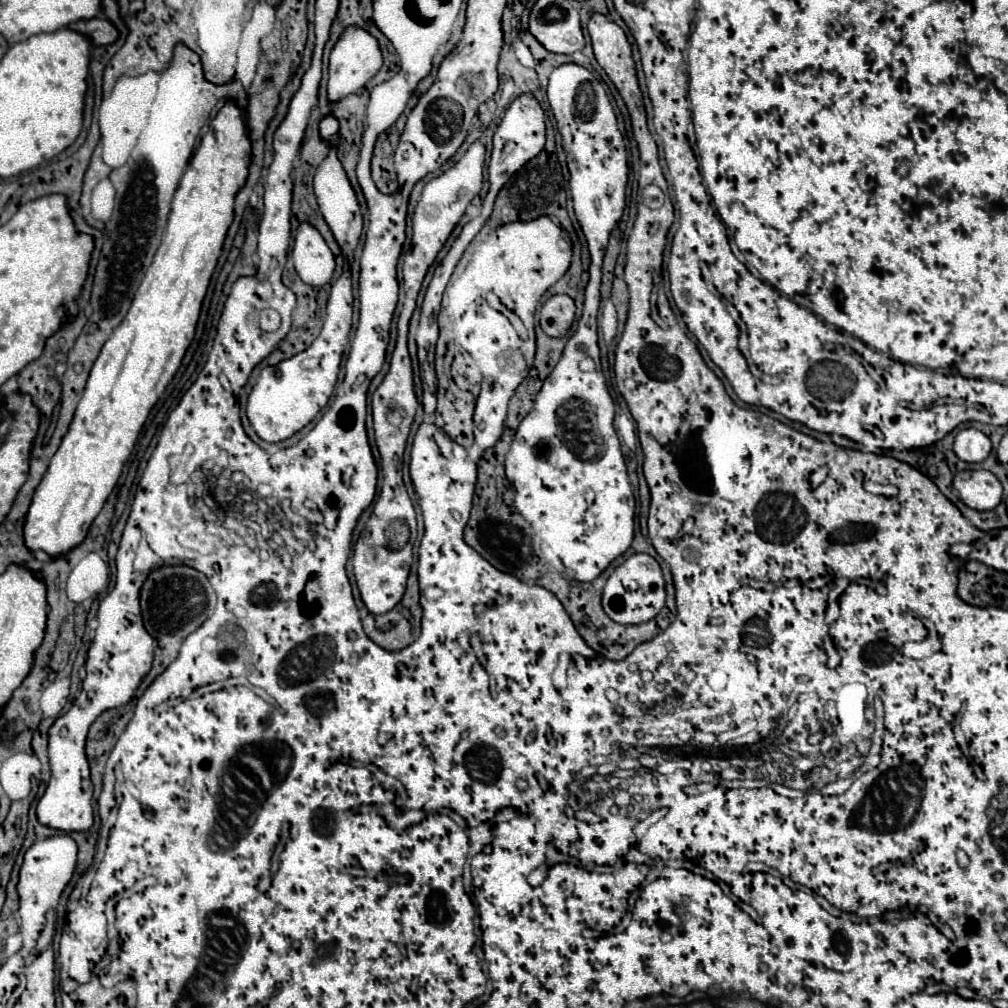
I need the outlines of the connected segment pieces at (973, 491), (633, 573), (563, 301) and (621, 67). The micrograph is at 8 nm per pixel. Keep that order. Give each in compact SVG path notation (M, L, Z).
M985 469L959 471L953 479L953 487L959 491L963 503L977 511L995 509L1003 497L1003 487L999 479Z
M633 553L607 579L603 589L605 613L621 625L639 625L651 621L665 605L665 579L659 563L647 553Z
M553 295L547 299L539 313L541 329L549 337L563 337L571 329L575 319L575 303L569 295Z
M595 13L589 19L587 29L591 35L593 53L599 65L609 75L609 79L613 81L618 93L622 97L626 95L627 100L628 97L629 99L642 97L639 83L637 83L631 45L623 29L601 13Z

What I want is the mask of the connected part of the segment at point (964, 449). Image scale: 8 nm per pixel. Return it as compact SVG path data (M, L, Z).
M969 427L969 429L963 429L957 433L953 449L959 459L963 459L967 463L981 463L991 453L991 439L985 433L981 433L979 429Z

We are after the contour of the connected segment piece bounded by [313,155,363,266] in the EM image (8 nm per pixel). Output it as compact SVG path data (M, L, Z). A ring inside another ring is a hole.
M329 155L315 171L313 179L313 189L316 196L319 210L323 215L326 223L330 227L335 240L339 243L343 256L346 259L345 266L352 264L354 257L355 245L359 243L361 231L363 227L363 218L359 201L355 197L355 191L345 175L345 169L341 167L341 161L335 155Z

